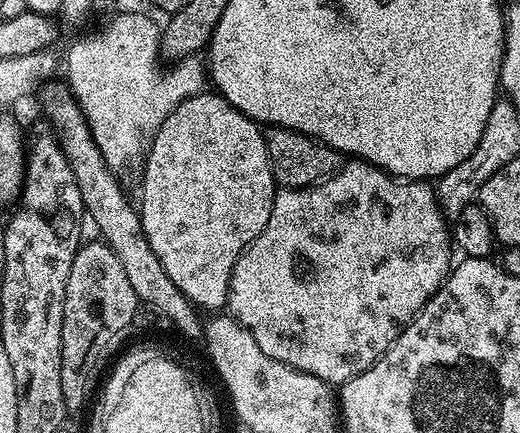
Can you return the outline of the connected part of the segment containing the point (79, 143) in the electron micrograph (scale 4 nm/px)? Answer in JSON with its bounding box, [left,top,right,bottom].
[40,82,203,339]

